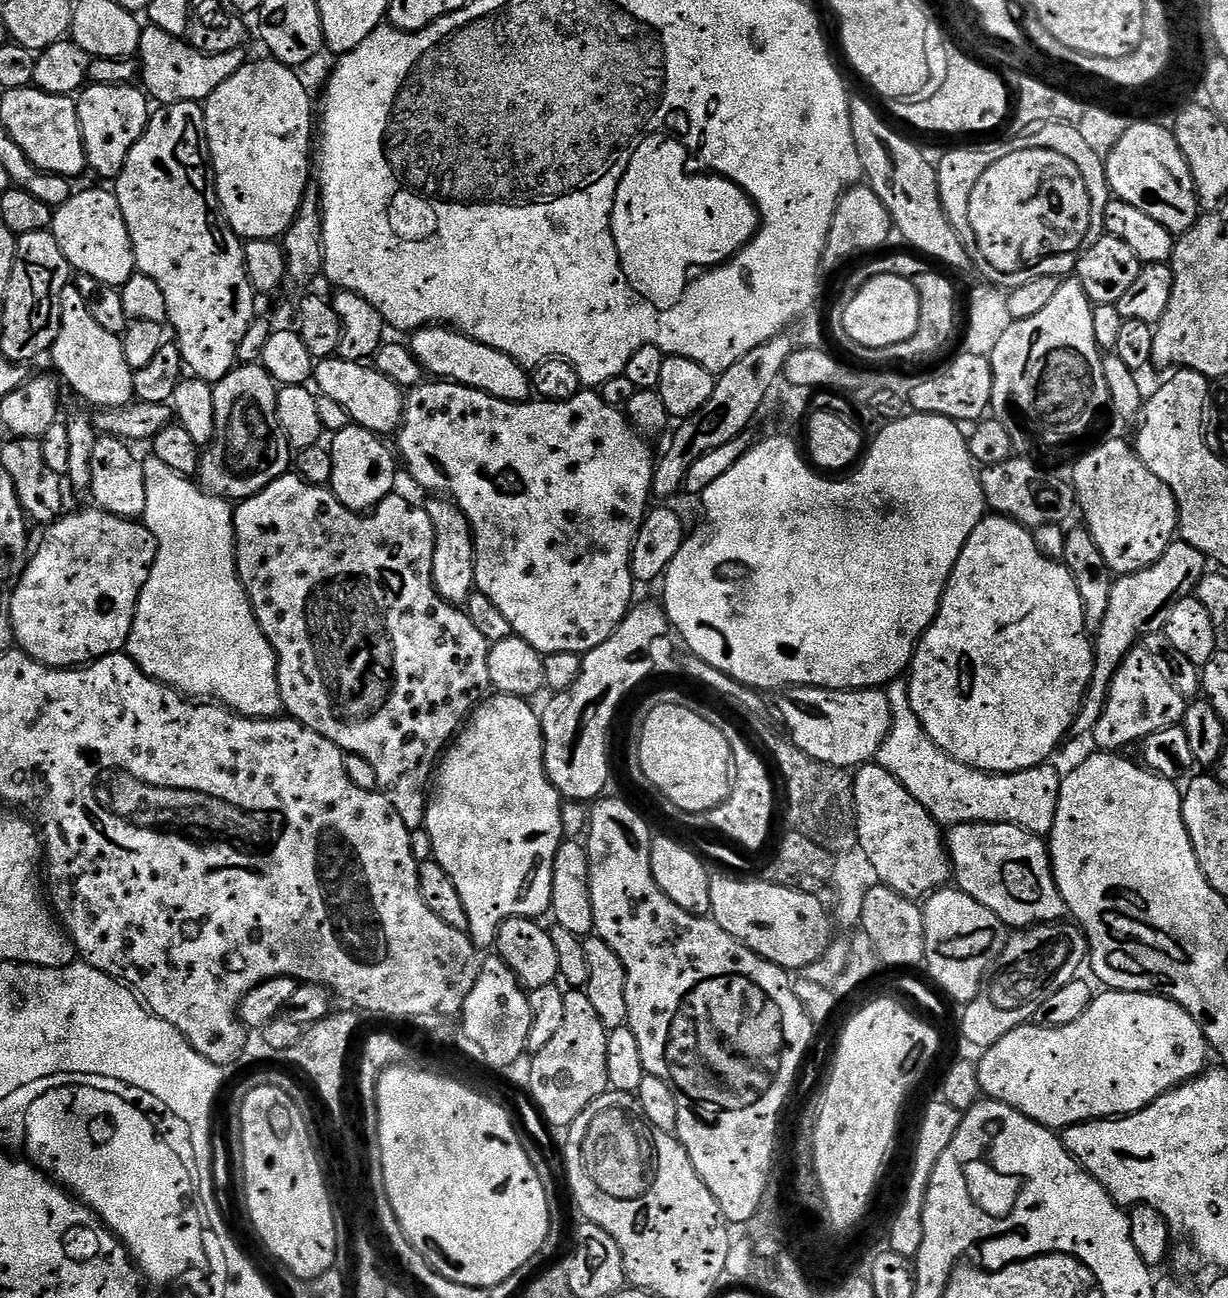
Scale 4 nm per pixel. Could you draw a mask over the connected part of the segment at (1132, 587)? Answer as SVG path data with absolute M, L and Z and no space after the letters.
M1176 538L1162 554L1162 558L1158 558L1158 562L1125 576L1117 575L1113 579L1106 618L1102 618L1102 626L1094 633L1092 681L1088 684L1088 692L1080 703L1080 712L1072 724L1072 732L1075 735L1087 737L1094 730L1108 701L1108 691L1114 674L1126 654L1151 632L1163 632L1164 623L1172 607L1182 598L1195 593L1198 582L1209 568L1209 557L1203 556L1186 541Z

